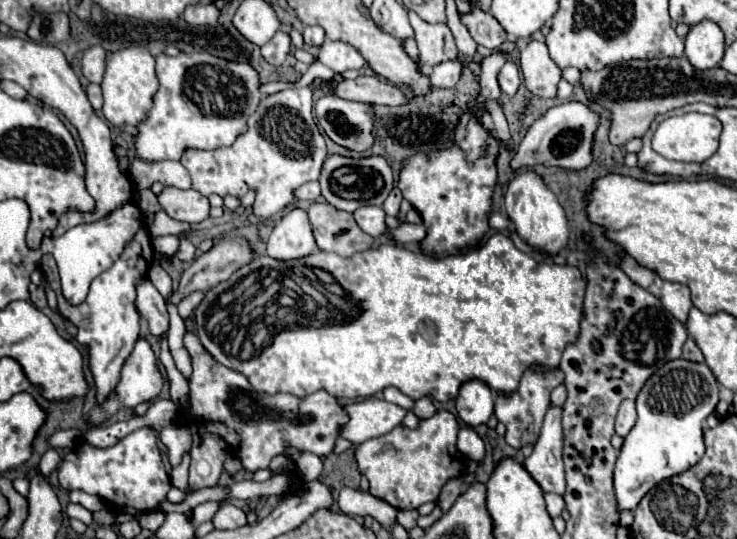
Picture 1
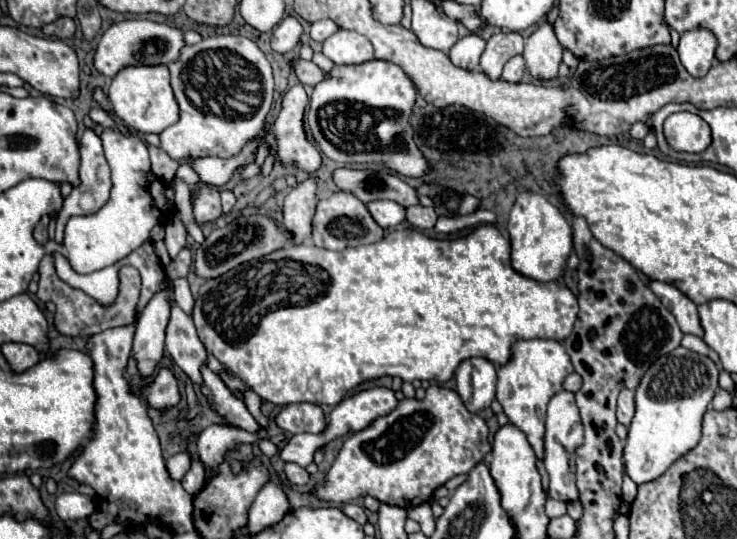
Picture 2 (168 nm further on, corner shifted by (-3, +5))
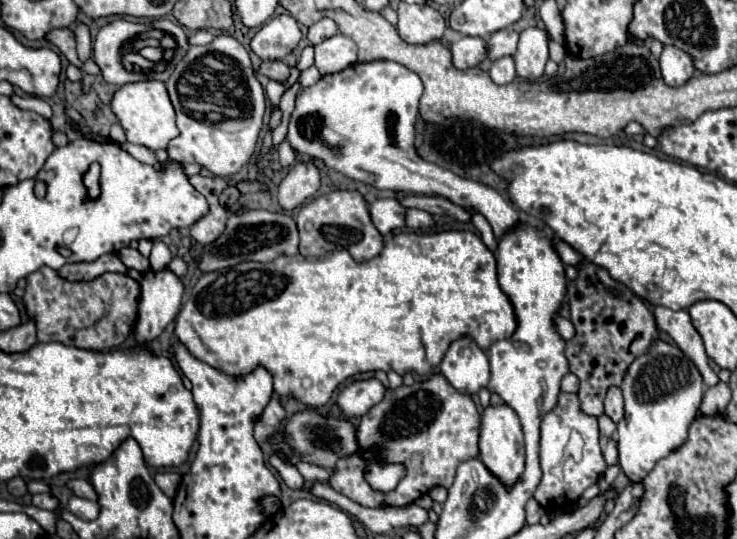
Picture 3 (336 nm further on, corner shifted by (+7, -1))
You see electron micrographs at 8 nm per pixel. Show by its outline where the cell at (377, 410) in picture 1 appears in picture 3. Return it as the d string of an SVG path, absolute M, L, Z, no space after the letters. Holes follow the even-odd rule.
M377 378L371 380L357 380L349 384L337 398L337 406L343 412L343 418L355 420L369 412L375 404L383 400L383 384Z

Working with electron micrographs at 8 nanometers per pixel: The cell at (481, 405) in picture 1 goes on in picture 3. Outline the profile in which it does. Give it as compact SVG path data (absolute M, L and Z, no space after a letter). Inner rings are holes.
M471 338L453 342L439 370L453 388L469 396L475 396L489 382L489 360Z

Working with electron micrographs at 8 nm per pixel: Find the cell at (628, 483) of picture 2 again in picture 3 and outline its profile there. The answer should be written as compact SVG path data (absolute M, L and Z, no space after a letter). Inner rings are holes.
M607 440L603 446L603 456L607 466L617 466L617 444L615 440Z

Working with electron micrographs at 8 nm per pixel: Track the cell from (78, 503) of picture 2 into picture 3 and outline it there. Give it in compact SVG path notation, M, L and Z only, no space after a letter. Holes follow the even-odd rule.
M79 496L69 498L67 510L73 512L75 516L79 516L81 520L95 520L99 516L97 502L91 502L91 500L85 500L85 498L79 498Z

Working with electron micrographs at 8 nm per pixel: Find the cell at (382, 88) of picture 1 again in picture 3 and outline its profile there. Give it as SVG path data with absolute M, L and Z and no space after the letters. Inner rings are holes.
M271 60L271 62L263 62L259 68L261 74L265 74L271 80L277 80L281 84L285 84L289 80L289 66L281 60Z

